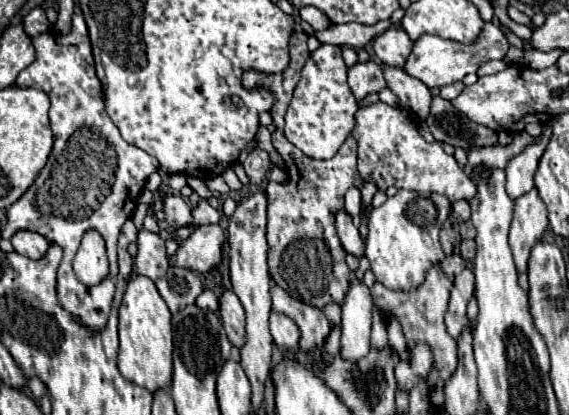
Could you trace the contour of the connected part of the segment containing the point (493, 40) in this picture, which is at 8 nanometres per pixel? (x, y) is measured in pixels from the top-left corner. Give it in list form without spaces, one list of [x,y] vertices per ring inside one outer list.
[[[485,22],[481,36],[473,44],[459,44],[439,36],[423,34],[413,44],[413,50],[403,66],[403,72],[407,72],[413,78],[419,78],[427,88],[441,88],[457,80],[463,80],[463,76],[469,72],[477,72],[477,68],[487,60],[493,60],[493,58],[503,60],[503,56],[507,54],[507,48],[509,48],[509,42],[495,22]]]

